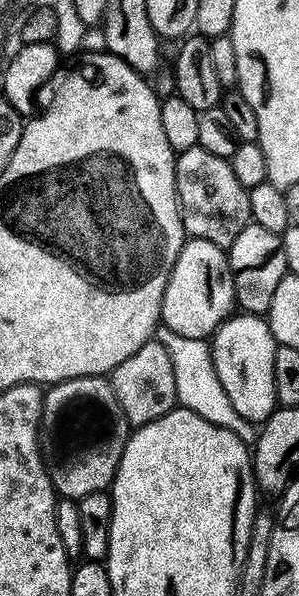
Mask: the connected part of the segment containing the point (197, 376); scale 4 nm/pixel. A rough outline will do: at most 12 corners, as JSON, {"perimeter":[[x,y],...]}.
{"perimeter":[[166,329],[178,402],[250,444],[253,424],[233,409],[207,339]]}

